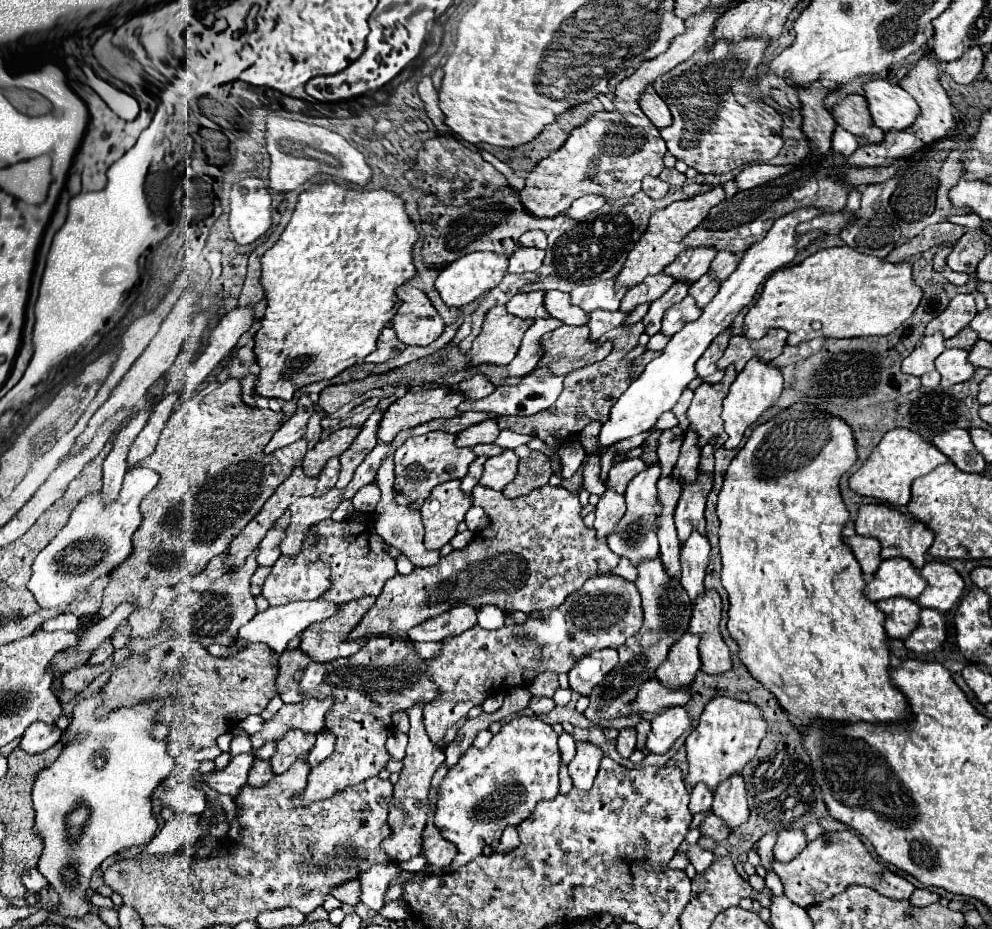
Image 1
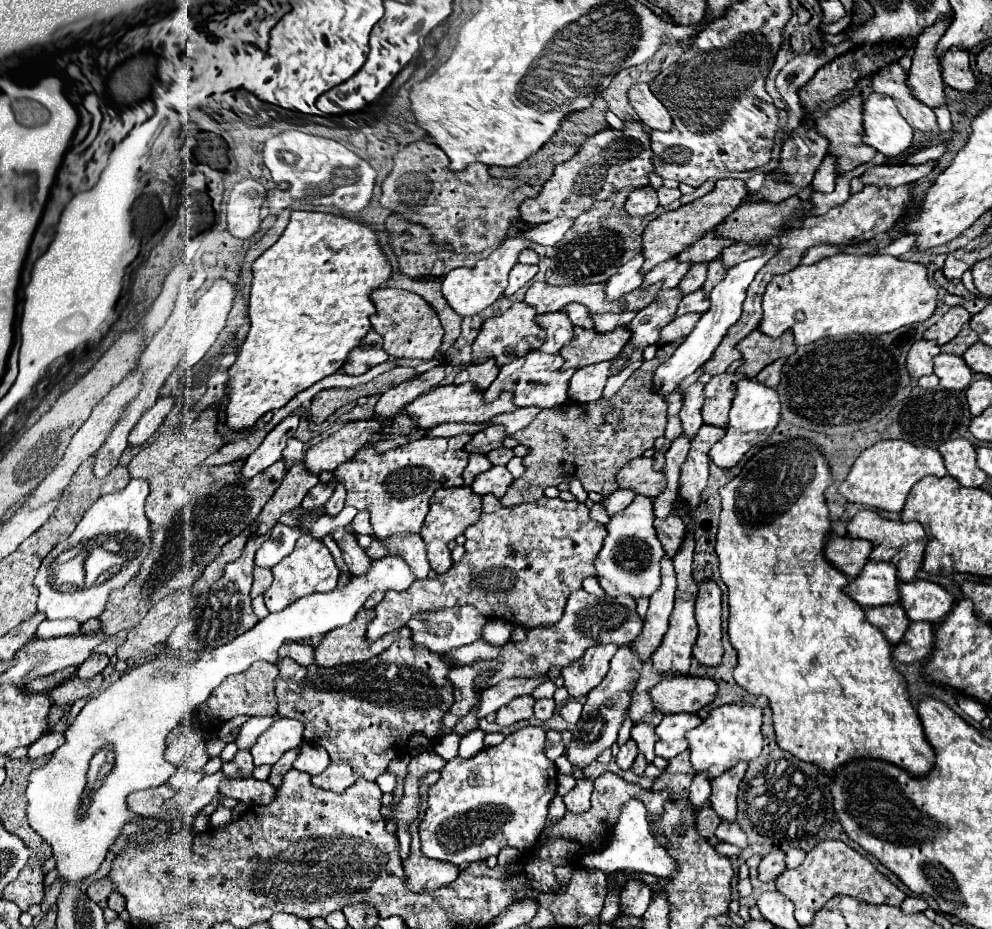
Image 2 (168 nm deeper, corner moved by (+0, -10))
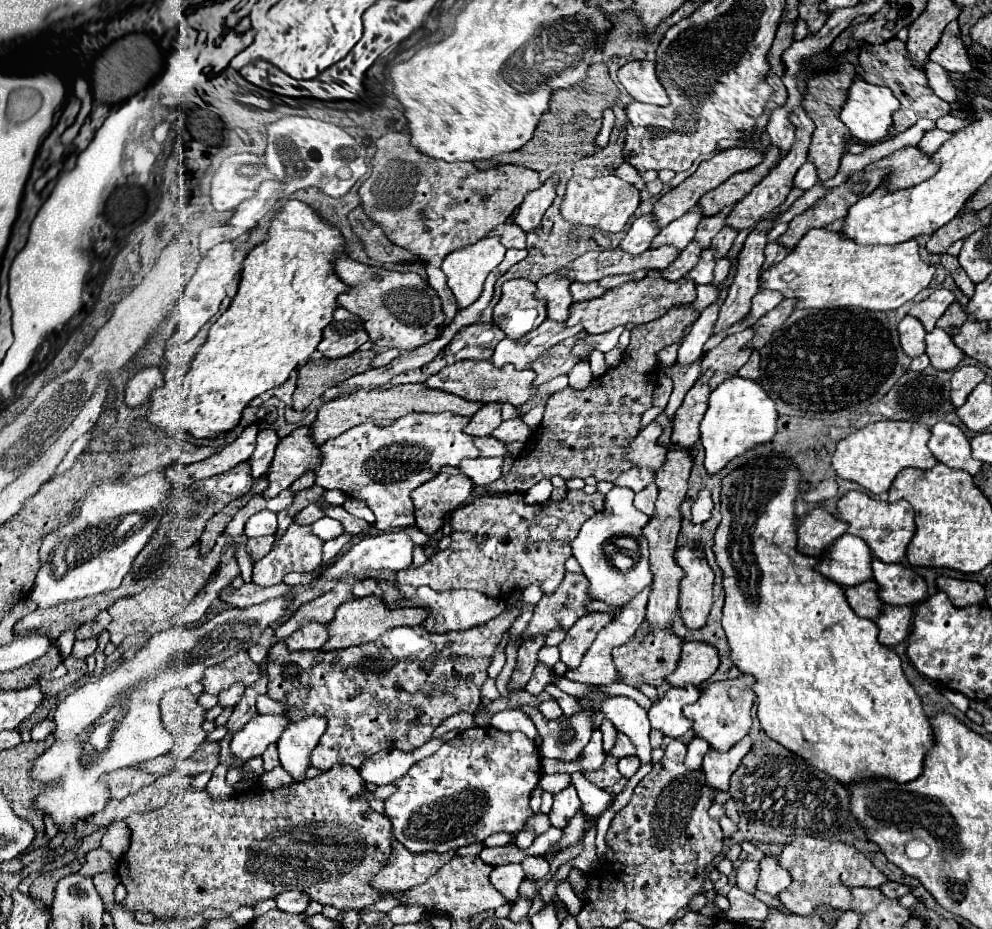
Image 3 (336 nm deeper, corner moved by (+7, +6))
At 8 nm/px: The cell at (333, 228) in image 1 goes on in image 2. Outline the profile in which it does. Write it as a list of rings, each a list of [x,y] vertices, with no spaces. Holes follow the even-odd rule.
[[[292,210],[284,234],[252,264],[252,272],[250,332],[240,346],[236,364],[230,368],[228,384],[230,404],[226,406],[226,422],[234,430],[254,426],[266,412],[284,408],[298,392],[342,370],[348,352],[372,330],[370,316],[376,308],[370,296],[374,288],[386,286],[392,278],[390,260],[380,246],[374,226],[340,214],[310,210]]]

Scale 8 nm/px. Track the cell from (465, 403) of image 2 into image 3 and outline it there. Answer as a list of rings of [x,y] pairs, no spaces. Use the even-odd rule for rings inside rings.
[[[465,360],[465,362],[455,362],[451,366],[445,366],[439,374],[431,376],[427,380],[429,388],[445,390],[449,394],[461,396],[465,400],[475,400],[475,402],[509,402],[513,406],[523,406],[525,402],[533,400],[537,394],[537,386],[533,386],[535,372],[533,370],[517,370],[513,364],[505,364],[505,368],[495,368],[491,360]]]

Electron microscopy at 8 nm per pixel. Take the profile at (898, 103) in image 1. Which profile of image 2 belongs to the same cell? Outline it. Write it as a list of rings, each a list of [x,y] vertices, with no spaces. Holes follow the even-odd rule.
[[[872,92],[866,98],[866,102],[864,102],[864,142],[868,146],[874,146],[878,152],[882,152],[886,156],[898,156],[910,148],[912,136],[914,136],[914,130],[904,120],[904,116],[900,116],[894,100],[890,100],[884,94],[876,94],[876,92]]]

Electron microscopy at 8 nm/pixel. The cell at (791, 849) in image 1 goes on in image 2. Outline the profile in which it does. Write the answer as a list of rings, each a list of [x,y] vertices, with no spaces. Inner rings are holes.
[[[780,850],[770,852],[768,856],[764,856],[762,862],[760,862],[760,866],[758,866],[758,878],[760,878],[762,882],[772,882],[772,880],[776,880],[776,878],[780,876],[780,872],[786,870],[784,858],[786,858],[786,852],[780,852]]]

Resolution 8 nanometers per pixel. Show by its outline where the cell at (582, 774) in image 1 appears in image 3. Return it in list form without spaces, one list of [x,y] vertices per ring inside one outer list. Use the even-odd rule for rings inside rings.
[[[569,786],[561,792],[555,794],[555,802],[553,802],[553,808],[549,812],[549,820],[551,820],[551,826],[553,828],[559,828],[563,830],[569,820],[581,810],[581,800],[577,796],[577,790],[575,786]]]

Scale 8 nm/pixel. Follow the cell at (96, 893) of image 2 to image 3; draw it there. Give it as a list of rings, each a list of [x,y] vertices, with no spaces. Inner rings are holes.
[[[95,848],[87,854],[87,862],[83,864],[81,874],[95,876],[99,872],[109,872],[109,870],[115,870],[115,858],[107,850]]]

